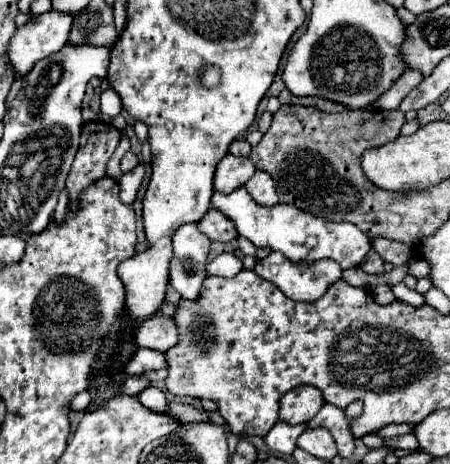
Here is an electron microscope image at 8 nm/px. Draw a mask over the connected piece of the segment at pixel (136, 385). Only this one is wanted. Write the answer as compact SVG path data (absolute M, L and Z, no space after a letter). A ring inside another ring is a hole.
M131 376L131 378L127 378L123 382L123 392L127 396L137 396L147 386L149 386L149 380L147 378L143 378L143 376Z

